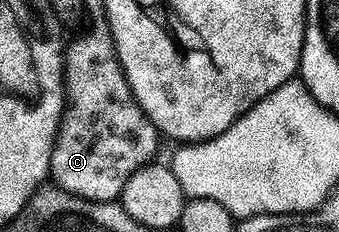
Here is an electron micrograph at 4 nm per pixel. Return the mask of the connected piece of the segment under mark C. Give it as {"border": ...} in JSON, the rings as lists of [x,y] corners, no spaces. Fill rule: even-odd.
{"border":[[[92,28],[65,47],[64,98],[64,113],[60,115],[60,129],[56,131],[50,158],[50,176],[55,187],[65,188],[70,194],[81,196],[84,200],[119,201],[120,191],[126,186],[130,174],[155,157],[152,155],[156,152],[158,133],[130,90],[124,69],[116,58],[116,45],[112,43],[111,32],[99,32]]]}

